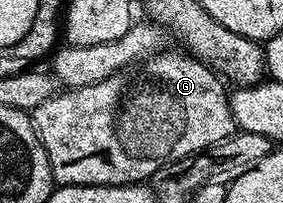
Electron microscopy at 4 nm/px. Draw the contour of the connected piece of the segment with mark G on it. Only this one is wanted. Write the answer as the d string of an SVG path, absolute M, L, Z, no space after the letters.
M161 52L152 58L145 58L143 62L127 70L120 70L106 80L98 80L98 84L90 84L86 88L77 90L65 89L63 92L57 92L50 100L45 100L43 104L38 104L38 108L31 110L32 126L36 129L36 135L40 138L42 148L46 148L46 156L50 160L52 169L52 181L56 186L131 186L140 184L151 179L152 175L157 174L163 166L168 166L171 162L177 162L183 158L189 158L192 154L201 154L214 144L226 140L231 134L237 133L238 127L232 110L228 106L229 95L226 90L224 94L225 83L221 81L216 71L211 66L204 65L203 61L195 56L186 58L182 54L168 53Z

